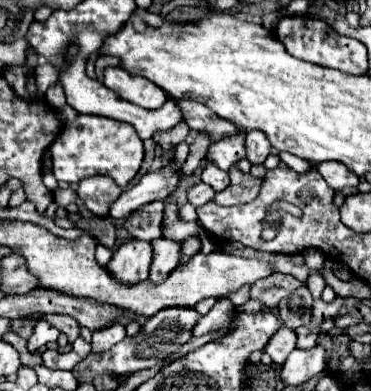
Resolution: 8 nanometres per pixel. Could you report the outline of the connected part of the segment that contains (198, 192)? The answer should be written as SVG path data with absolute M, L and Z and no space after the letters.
M200 181L200 183L196 183L196 185L188 191L188 201L190 201L194 207L200 207L200 205L212 201L214 195L216 195L216 191L214 191L212 187L208 187L206 183Z

